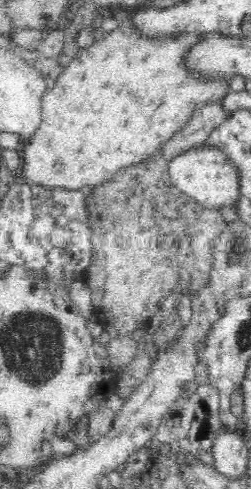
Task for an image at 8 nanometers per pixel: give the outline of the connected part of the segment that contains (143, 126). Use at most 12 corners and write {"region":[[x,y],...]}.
{"region":[[128,17],[42,97],[18,180],[94,189],[228,93]]}

